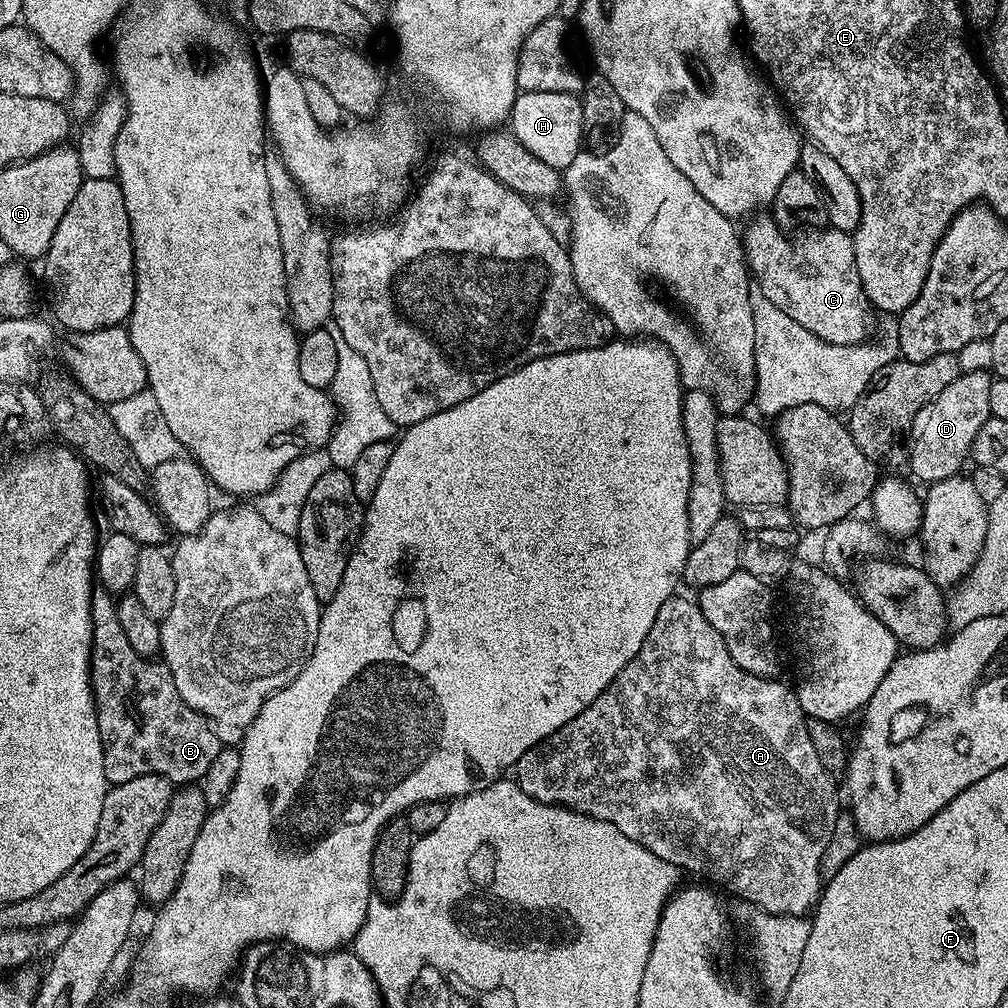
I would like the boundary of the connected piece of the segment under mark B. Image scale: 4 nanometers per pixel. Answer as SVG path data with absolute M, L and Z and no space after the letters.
M96 590L92 593L92 631L94 633L92 638L92 697L96 702L98 728L104 743L104 769L108 783L109 785L121 784L122 782L130 782L130 778L138 778L142 774L158 774L166 777L176 786L195 785L197 782L203 781L204 775L207 774L215 758L218 757L222 747L218 734L212 728L210 720L206 719L198 710L186 706L186 702L182 702L182 694L178 694L178 686L174 686L174 678L168 667L159 659L138 654L138 650L134 650L134 646L130 646L126 634L122 634L122 622L118 622L116 603L117 601L103 590Z

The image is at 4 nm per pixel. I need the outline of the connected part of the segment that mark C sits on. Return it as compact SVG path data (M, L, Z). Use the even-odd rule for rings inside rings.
M771 215L760 216L748 229L743 229L742 243L744 260L755 287L793 324L813 332L822 340L832 344L854 344L865 339L864 291L858 278L858 266L854 262L852 237L847 232L831 226L820 226L808 230L805 236L796 236L791 240L789 233L781 229Z

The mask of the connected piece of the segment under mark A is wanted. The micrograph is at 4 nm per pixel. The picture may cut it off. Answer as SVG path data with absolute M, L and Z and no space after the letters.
M683 594L672 596L658 610L658 618L654 618L654 626L650 626L650 634L646 634L646 642L642 642L642 650L626 662L624 669L566 726L562 726L550 738L546 738L538 746L526 750L515 766L514 779L530 798L543 804L558 804L561 808L572 808L587 816L598 818L602 822L610 822L626 834L634 842L646 846L652 854L658 854L675 868L697 872L705 876L713 885L721 884L728 892L737 892L744 900L749 900L753 909L768 912L771 916L807 917L816 907L822 891L822 861L826 854L826 846L832 840L832 831L836 825L838 809L836 809L836 788L832 777L818 762L818 753L810 743L808 720L802 706L798 702L795 691L791 687L779 684L779 679L766 676L755 676L742 670L730 658L730 650L726 650L726 642L706 622L706 614L702 614L699 603L695 599L687 600Z

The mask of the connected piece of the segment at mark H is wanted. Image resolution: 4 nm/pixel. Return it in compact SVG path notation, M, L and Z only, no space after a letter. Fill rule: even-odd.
M520 92L512 107L510 131L534 158L557 170L568 168L582 151L586 131L579 95Z

